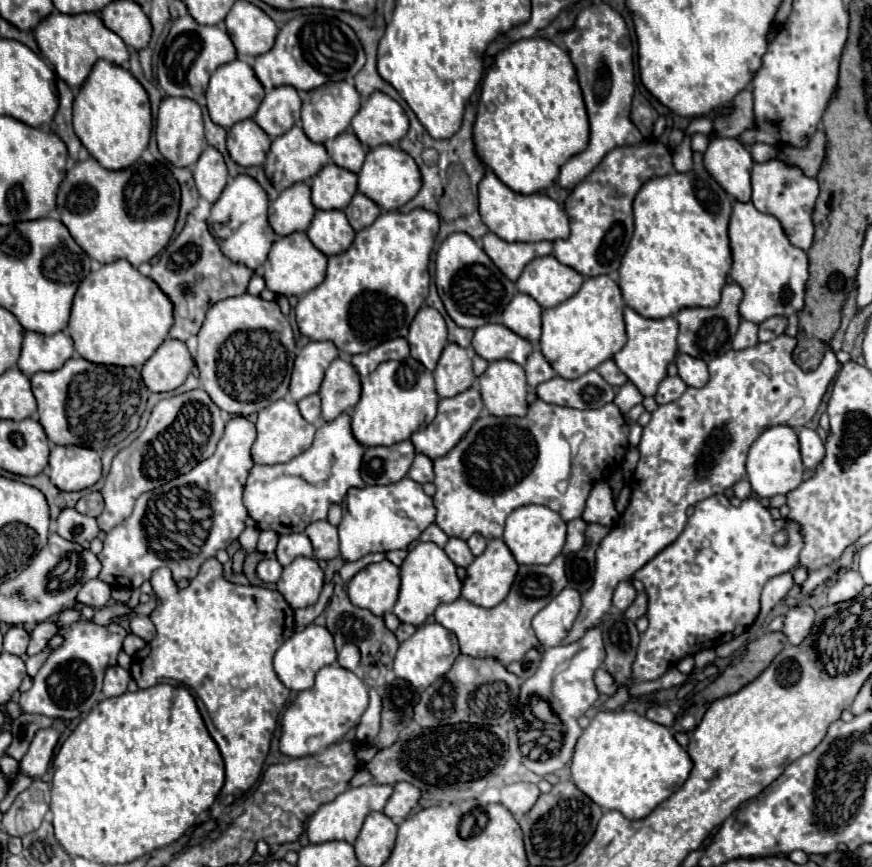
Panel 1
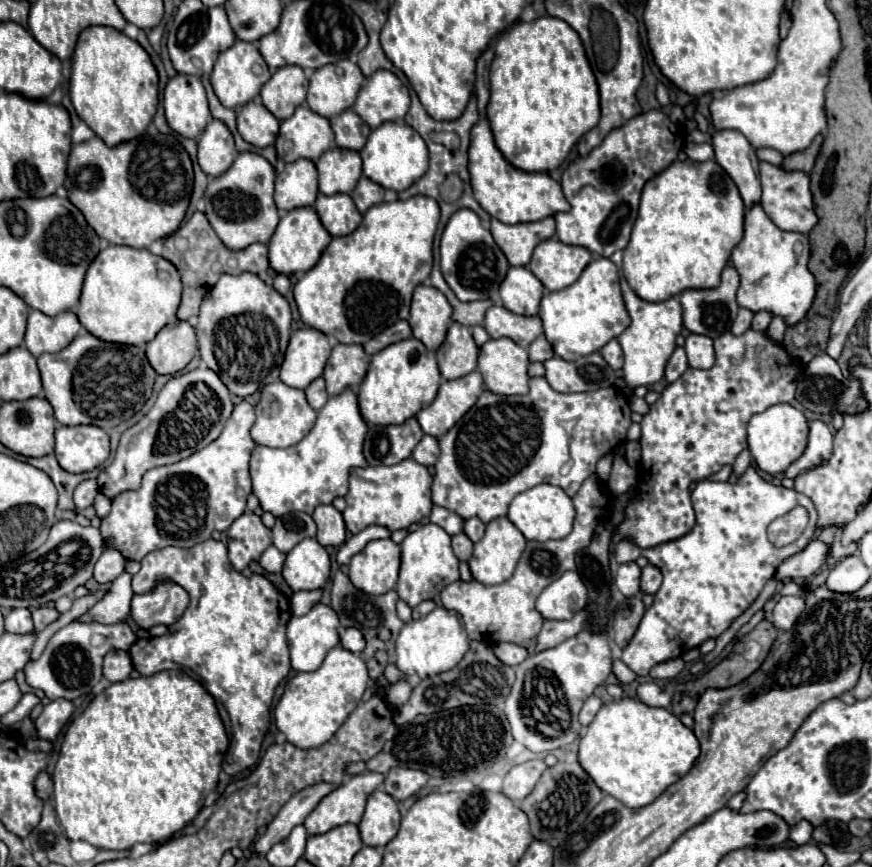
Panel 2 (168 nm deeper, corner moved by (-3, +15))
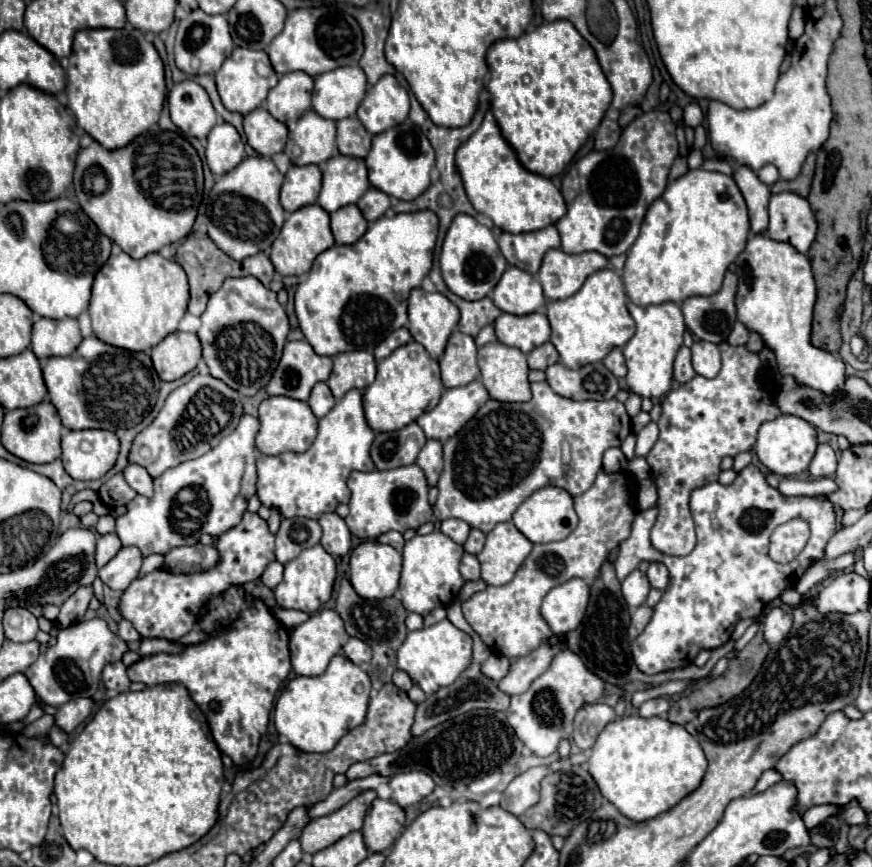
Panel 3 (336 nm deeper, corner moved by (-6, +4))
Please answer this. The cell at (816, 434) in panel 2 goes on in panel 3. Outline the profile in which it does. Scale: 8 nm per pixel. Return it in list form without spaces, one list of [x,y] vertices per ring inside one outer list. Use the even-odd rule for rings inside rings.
[[[820,444],[808,470],[816,478],[834,476],[834,472],[836,472],[836,454],[834,454],[834,450],[828,444]]]

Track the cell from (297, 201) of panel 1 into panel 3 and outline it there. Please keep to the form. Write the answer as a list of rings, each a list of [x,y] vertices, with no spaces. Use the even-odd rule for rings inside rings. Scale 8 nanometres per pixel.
[[[316,164],[290,166],[280,192],[282,208],[286,212],[294,212],[304,204],[314,204],[320,192],[320,184],[322,184],[322,172]]]

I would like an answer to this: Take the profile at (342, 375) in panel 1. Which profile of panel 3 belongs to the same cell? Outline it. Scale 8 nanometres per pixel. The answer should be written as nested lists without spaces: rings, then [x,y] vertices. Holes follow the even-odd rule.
[[[354,350],[334,356],[334,370],[328,386],[336,398],[342,398],[350,388],[364,388],[376,376],[376,360],[366,350]]]

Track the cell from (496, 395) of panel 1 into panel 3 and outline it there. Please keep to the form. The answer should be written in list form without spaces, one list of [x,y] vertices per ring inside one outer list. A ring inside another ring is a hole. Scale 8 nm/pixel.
[[[490,342],[478,348],[478,366],[490,398],[500,402],[528,402],[530,382],[526,354],[502,342]]]

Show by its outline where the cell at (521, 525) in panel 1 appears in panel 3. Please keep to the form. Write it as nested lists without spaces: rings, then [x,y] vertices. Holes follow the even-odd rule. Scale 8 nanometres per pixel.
[[[544,486],[540,490],[536,490],[532,496],[528,496],[518,510],[512,516],[512,522],[516,524],[516,528],[534,544],[546,544],[552,540],[564,540],[564,536],[568,536],[576,524],[578,524],[578,516],[574,512],[574,504],[572,504],[572,496],[564,490],[564,488],[556,488],[556,486]]]

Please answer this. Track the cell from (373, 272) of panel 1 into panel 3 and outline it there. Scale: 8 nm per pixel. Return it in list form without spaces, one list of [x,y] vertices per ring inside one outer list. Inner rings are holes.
[[[410,212],[396,214],[392,218],[378,218],[368,232],[354,244],[336,244],[314,260],[312,270],[298,284],[294,294],[296,316],[300,322],[300,330],[308,344],[320,356],[336,356],[340,352],[350,350],[366,350],[374,352],[380,338],[388,336],[396,328],[402,328],[408,322],[406,300],[412,288],[418,288],[422,278],[432,268],[432,252],[438,234],[438,218],[434,212]]]

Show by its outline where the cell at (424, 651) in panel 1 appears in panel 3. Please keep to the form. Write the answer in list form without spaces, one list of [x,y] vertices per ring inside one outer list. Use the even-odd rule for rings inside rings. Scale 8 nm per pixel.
[[[442,620],[434,626],[408,632],[404,644],[398,648],[398,668],[408,672],[414,684],[426,694],[434,694],[444,686],[450,686],[472,664],[472,638],[458,630],[450,620]]]

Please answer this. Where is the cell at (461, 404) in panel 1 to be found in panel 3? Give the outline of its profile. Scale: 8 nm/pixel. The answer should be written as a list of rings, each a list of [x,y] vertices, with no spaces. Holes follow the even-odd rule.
[[[480,380],[460,388],[446,388],[438,406],[424,412],[416,422],[424,430],[426,438],[446,442],[478,412],[488,398],[490,396]]]

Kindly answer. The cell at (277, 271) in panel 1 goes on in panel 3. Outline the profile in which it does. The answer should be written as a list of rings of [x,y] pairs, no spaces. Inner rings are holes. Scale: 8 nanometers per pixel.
[[[308,204],[308,206],[298,208],[296,212],[288,214],[280,236],[272,244],[270,260],[274,264],[274,270],[280,276],[302,276],[310,270],[314,258],[320,252],[332,248],[334,244],[336,242],[334,242],[334,236],[330,232],[330,214],[324,212],[324,208],[320,208],[318,204]]]

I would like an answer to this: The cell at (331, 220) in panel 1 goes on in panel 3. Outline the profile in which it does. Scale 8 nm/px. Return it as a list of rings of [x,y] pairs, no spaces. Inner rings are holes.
[[[348,204],[334,214],[332,218],[332,234],[336,238],[336,244],[354,244],[368,228],[368,222],[364,220],[362,212],[356,204]]]

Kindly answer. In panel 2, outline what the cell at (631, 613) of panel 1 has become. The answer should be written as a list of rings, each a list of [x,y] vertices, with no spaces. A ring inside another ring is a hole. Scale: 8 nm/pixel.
[[[647,565],[641,573],[641,593],[649,593],[649,595],[655,595],[657,589],[661,587],[661,571],[653,565]]]

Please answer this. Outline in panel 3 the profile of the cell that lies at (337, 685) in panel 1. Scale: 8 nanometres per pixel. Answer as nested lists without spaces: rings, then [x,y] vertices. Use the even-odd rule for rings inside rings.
[[[336,654],[322,676],[296,676],[286,684],[274,706],[276,730],[278,734],[286,736],[290,744],[296,744],[296,748],[302,752],[330,752],[346,732],[366,722],[370,690],[372,686],[368,674],[350,662],[344,654]]]

